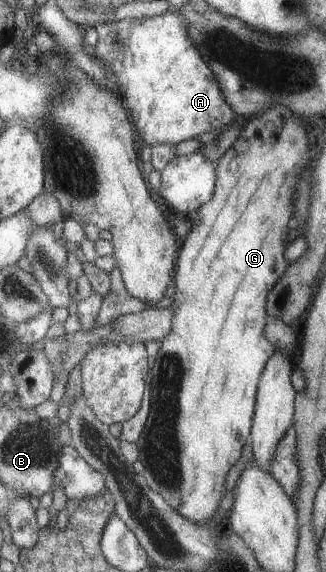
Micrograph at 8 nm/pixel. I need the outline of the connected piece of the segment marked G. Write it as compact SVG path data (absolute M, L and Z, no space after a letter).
M272 107L266 112L256 114L247 125L244 125L238 141L234 143L216 161L216 182L210 201L204 203L189 218L191 222L190 231L180 247L174 273L174 295L172 296L173 319L170 332L164 337L162 345L158 347L156 360L152 369L149 370L151 403L144 430L136 441L139 455L137 461L144 466L144 477L146 484L158 493L168 506L171 506L181 517L190 522L206 524L212 520L218 512L222 497L224 496L224 485L226 473L240 459L242 447L251 438L250 431L253 421L257 384L268 359L275 353L275 348L264 338L264 325L267 314L265 313L265 298L274 287L277 280L286 272L291 265L284 259L284 238L290 230L292 223L292 197L295 195L300 173L304 170L309 160L308 147L306 147L306 133L298 119L284 107Z

